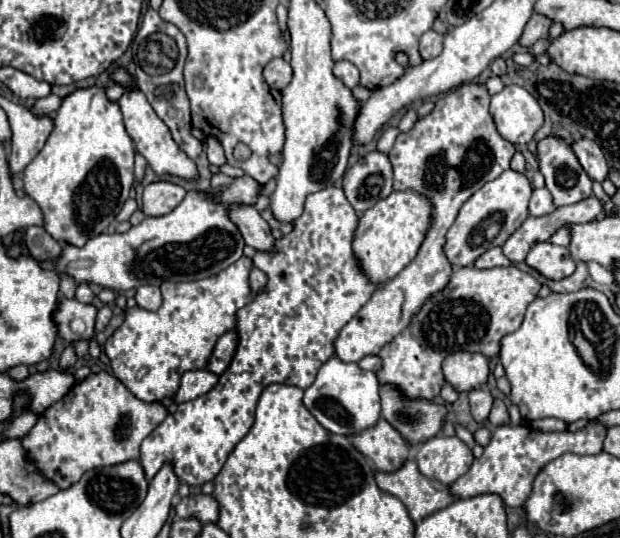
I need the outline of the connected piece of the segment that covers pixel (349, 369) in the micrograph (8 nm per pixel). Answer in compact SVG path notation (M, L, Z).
M334 356L320 366L314 384L304 390L304 406L328 432L352 436L376 426L380 420L382 406L378 390L380 384L374 372L362 370L358 364L344 364Z

